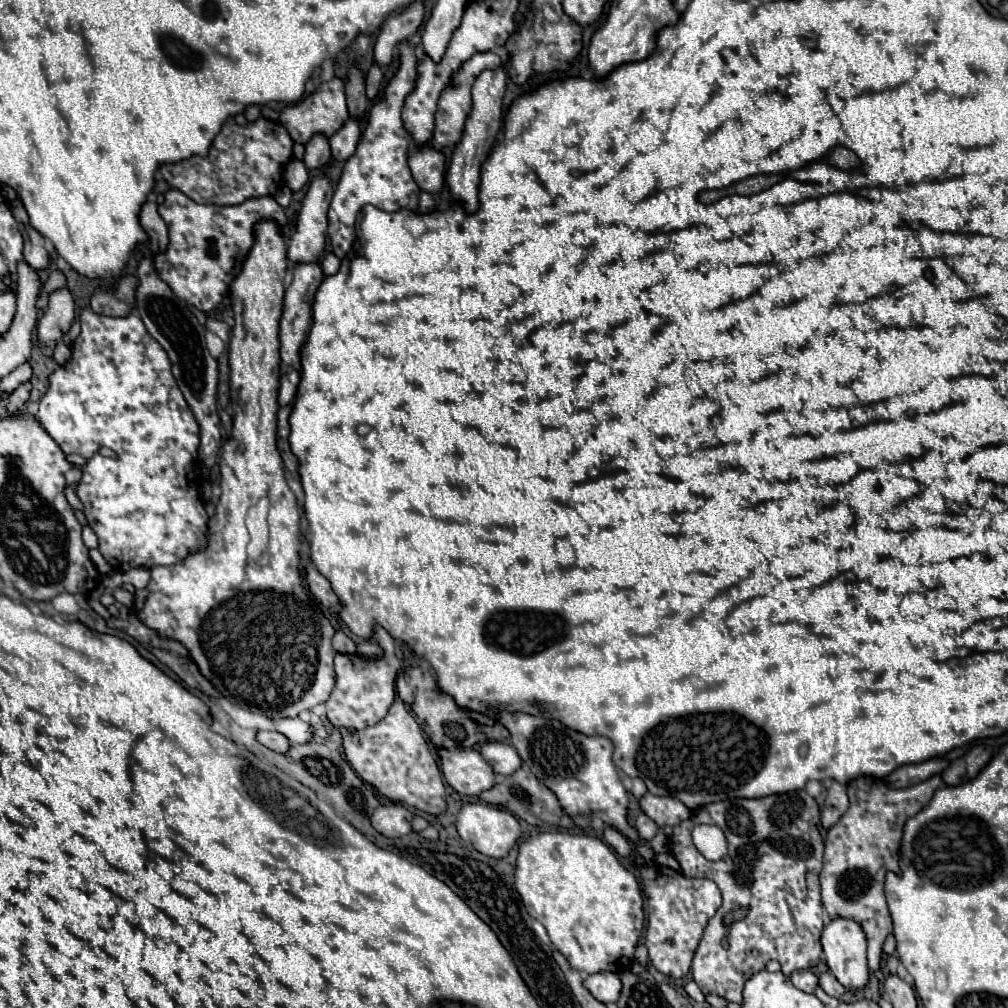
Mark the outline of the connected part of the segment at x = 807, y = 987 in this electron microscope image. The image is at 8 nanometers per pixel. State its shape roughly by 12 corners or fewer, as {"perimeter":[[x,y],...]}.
{"perimeter":[[811,970],[793,972],[791,982],[803,992],[815,992],[817,976]]}

